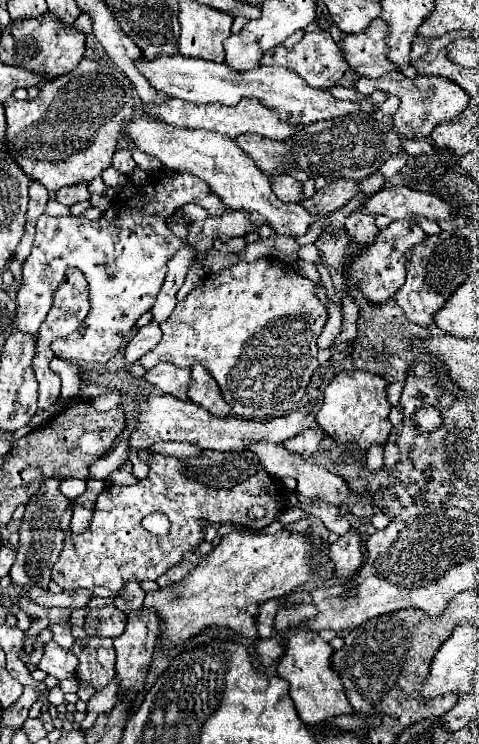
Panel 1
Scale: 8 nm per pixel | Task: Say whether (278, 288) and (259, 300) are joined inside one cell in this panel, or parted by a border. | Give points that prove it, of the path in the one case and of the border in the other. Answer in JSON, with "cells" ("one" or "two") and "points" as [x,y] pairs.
{"cells":"one","points":[[260,303]]}

